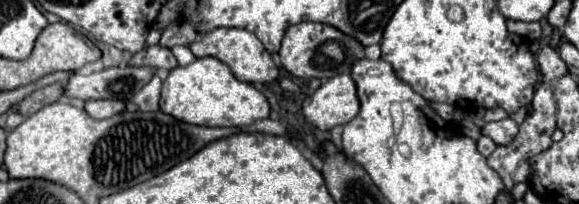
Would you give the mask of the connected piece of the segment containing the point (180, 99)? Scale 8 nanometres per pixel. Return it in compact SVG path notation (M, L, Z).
M203 57L195 59L187 67L175 67L163 81L159 107L171 117L205 127L247 127L257 119L269 117L269 103L261 91L251 83L243 83L233 77L231 69L215 59Z

